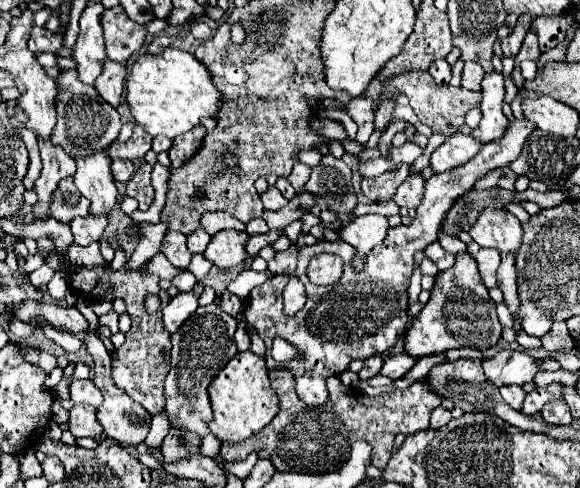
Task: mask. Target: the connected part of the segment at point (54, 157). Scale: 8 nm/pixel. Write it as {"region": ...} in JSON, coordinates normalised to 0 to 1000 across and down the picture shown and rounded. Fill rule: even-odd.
{"region":[[[71,283],[67,287],[67,307],[71,307],[71,328],[74,328],[74,348],[67,369],[60,373],[60,389],[67,398],[67,418],[57,422],[57,439],[64,447],[84,447],[84,406],[88,393],[98,385],[105,365],[126,361],[129,357],[129,332],[105,307],[105,299],[91,299],[88,283]]]}

